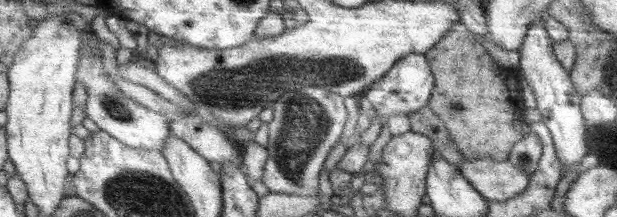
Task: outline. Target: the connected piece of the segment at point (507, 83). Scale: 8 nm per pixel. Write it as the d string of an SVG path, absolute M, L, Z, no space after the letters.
M460 22L454 23L423 55L433 77L433 88L427 106L442 120L458 152L470 161L483 158L506 161L513 144L525 137L520 121L526 108L518 96L516 72L498 66L486 53L478 38Z

